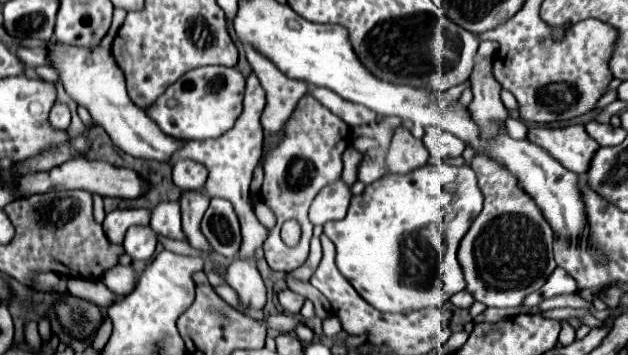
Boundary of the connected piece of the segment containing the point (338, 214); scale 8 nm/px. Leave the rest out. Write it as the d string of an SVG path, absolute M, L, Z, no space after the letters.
M340 177L338 181L326 185L314 199L312 207L310 207L310 221L314 225L324 225L328 221L336 221L336 219L344 219L348 205L352 199L352 191L350 185L344 183L344 179Z

